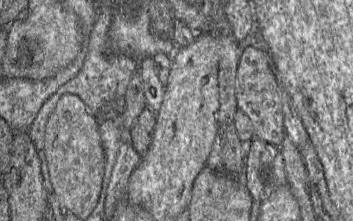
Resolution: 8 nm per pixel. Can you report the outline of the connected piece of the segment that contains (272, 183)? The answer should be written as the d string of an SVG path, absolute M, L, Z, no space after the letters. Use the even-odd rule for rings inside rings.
M254 137L244 162L244 185L252 198L263 202L278 187L286 184L287 176L280 147Z

